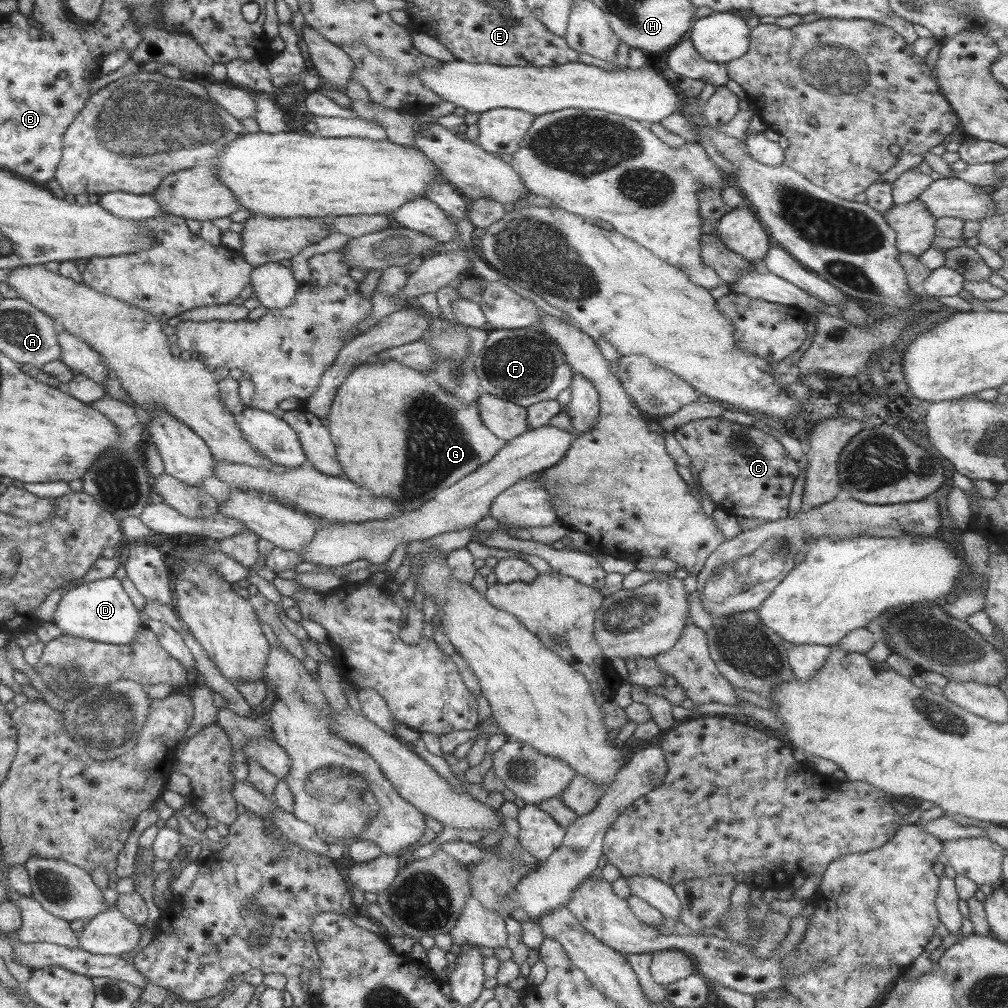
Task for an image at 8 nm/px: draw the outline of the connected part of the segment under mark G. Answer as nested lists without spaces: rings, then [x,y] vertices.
[[[394,359],[367,361],[353,368],[338,387],[327,418],[343,477],[376,497],[394,500],[403,513],[420,509],[444,488],[450,488],[464,476],[486,465],[507,443],[486,428],[479,415],[477,401],[463,403],[425,373]]]

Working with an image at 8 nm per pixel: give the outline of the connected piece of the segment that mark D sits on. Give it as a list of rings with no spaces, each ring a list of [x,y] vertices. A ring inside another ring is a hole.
[[[108,577],[68,590],[56,608],[52,623],[56,624],[64,635],[108,644],[132,644],[139,628],[145,623],[138,611],[124,591],[121,580]]]

